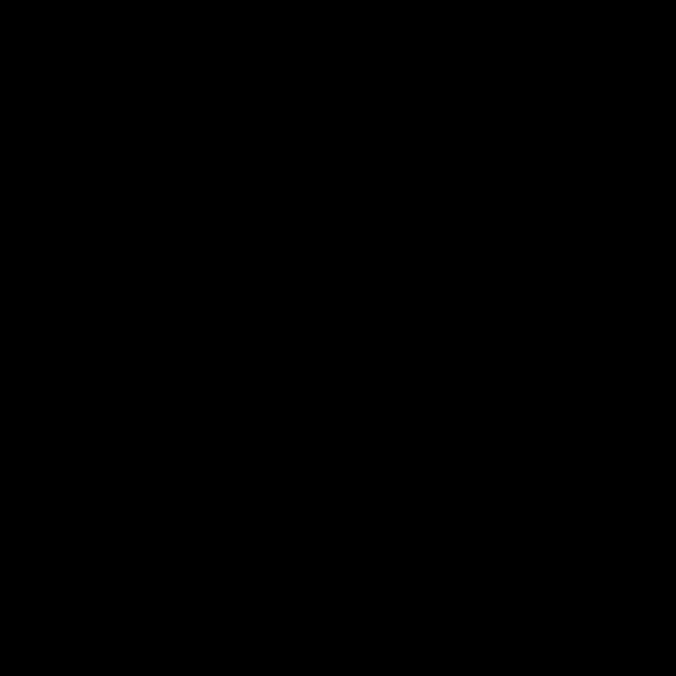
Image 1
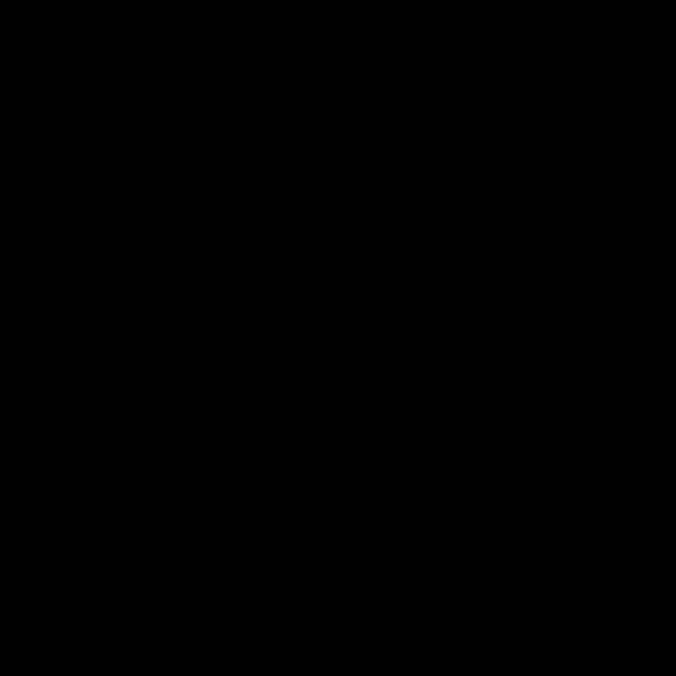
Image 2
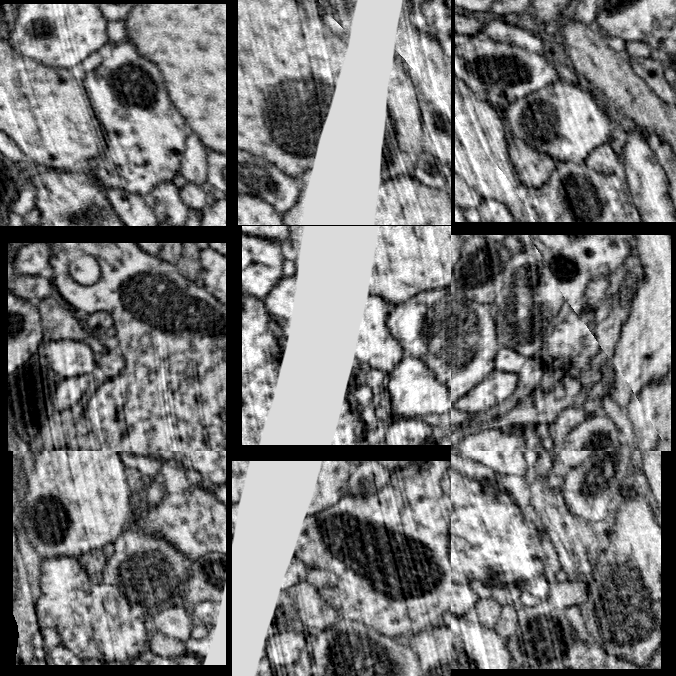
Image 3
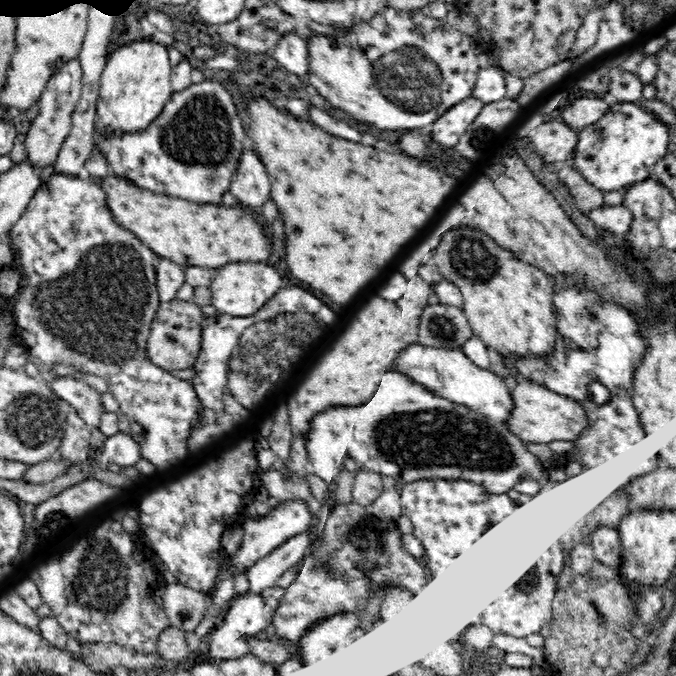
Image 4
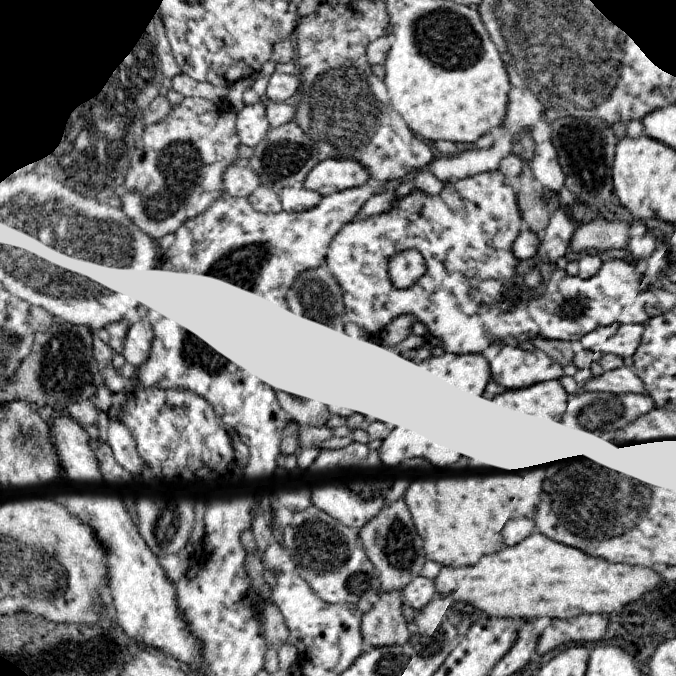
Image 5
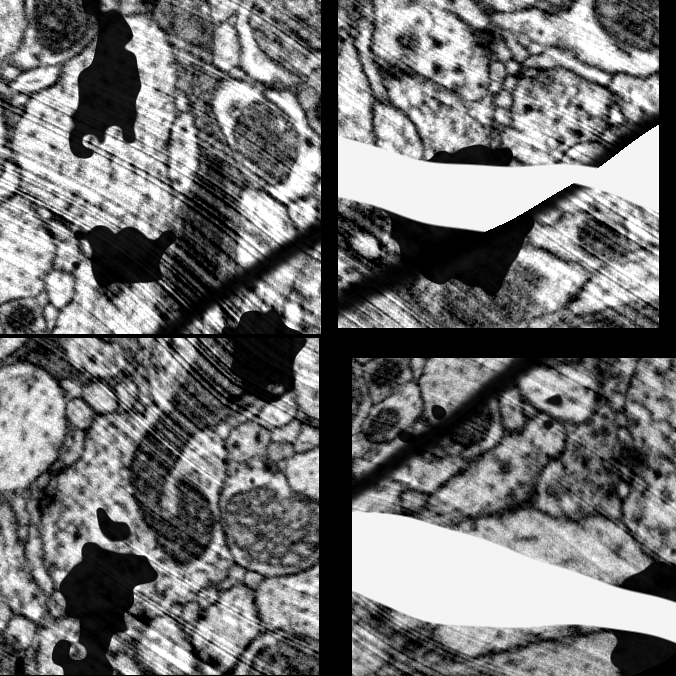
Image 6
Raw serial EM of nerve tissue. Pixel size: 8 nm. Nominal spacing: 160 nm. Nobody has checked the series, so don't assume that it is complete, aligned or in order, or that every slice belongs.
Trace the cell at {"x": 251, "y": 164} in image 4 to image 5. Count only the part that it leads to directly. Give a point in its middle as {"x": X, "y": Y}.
{"x": 623, "y": 379}

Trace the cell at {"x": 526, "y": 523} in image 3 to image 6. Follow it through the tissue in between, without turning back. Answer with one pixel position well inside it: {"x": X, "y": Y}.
{"x": 455, "y": 135}

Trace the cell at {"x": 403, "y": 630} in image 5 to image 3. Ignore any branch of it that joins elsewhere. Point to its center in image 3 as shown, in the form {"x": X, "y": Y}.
{"x": 532, "y": 167}

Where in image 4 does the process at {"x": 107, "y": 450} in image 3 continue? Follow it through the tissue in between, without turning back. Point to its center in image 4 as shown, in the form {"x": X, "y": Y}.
{"x": 89, "y": 294}

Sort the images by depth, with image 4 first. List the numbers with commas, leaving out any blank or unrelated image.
4, 6, 3, 5

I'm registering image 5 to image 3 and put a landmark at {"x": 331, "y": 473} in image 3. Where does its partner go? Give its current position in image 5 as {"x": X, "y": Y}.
{"x": 359, "y": 281}

